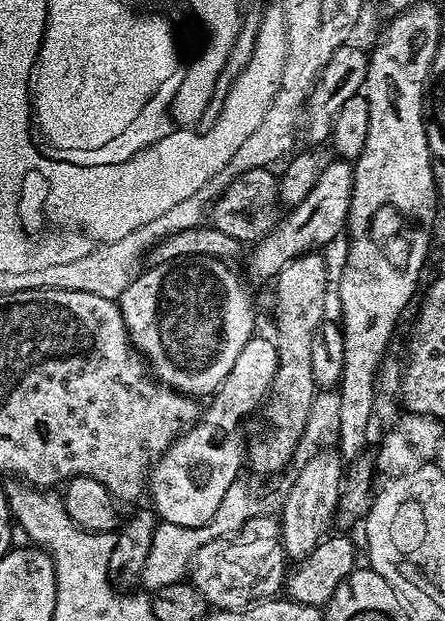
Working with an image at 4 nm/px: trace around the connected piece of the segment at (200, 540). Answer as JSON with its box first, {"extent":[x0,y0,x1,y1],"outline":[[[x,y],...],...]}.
{"extent":[140,478,270,590],"outline":[[[239,478],[228,486],[228,494],[220,498],[220,506],[216,514],[204,526],[176,526],[158,522],[153,525],[152,546],[148,546],[148,554],[144,558],[144,570],[140,581],[141,587],[153,590],[160,586],[172,586],[183,583],[184,577],[189,573],[190,562],[200,550],[200,546],[208,546],[221,536],[228,536],[232,532],[238,532],[248,522],[248,518],[263,515],[270,500],[262,492],[250,492],[250,484],[245,478]]]}

